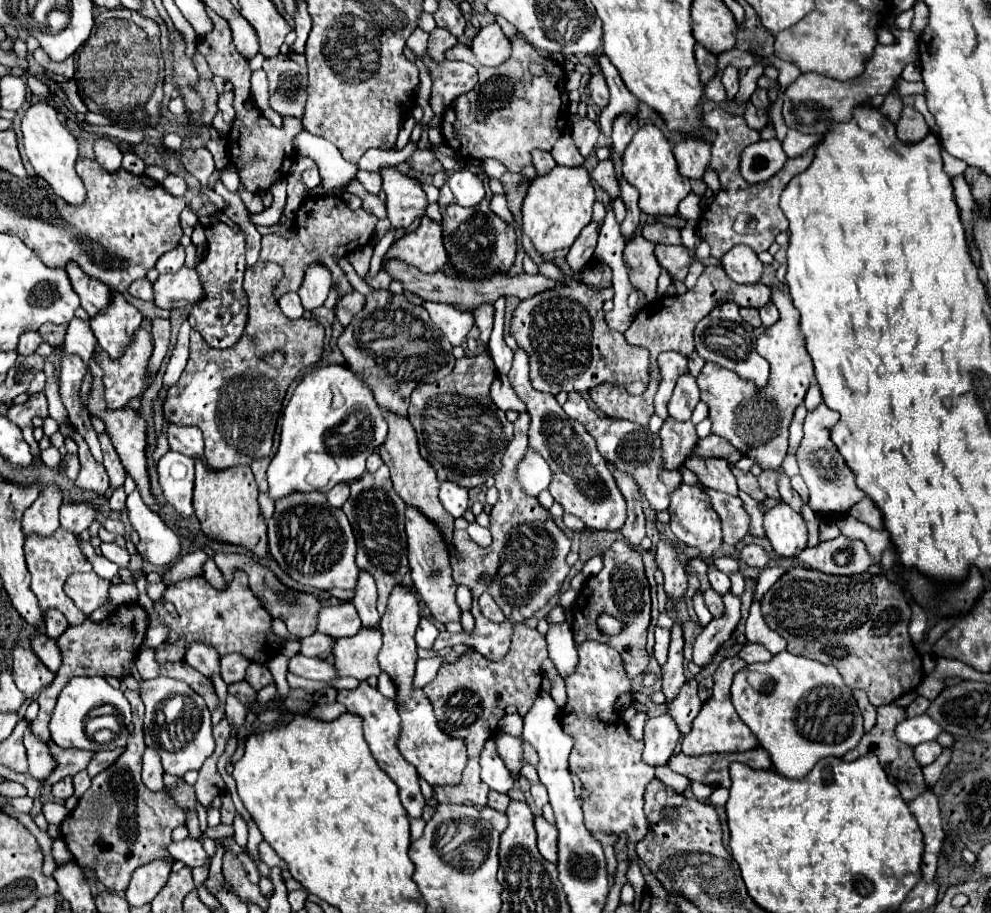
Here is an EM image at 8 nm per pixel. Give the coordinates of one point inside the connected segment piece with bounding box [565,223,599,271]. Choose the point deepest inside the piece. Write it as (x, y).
(581, 253)

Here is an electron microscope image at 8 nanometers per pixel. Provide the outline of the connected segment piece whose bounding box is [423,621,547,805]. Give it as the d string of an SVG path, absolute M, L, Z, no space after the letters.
M523 621L513 625L511 647L499 663L493 663L479 653L467 653L467 655L461 655L455 663L441 665L435 681L423 687L425 695L433 703L439 727L447 735L461 737L469 751L469 761L463 771L461 783L457 787L433 789L433 797L439 803L471 801L473 805L487 805L489 787L485 787L485 783L481 783L481 777L479 777L481 749L489 739L497 735L499 721L505 715L505 707L515 705L521 715L525 715L525 711L531 707L531 701L535 699L535 693L541 683L541 661L545 657L547 657L545 637Z

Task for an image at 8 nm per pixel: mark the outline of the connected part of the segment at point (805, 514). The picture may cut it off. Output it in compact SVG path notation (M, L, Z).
M803 503L803 507L801 507L801 517L809 529L809 547L813 547L813 545L817 545L817 533L819 533L821 517L807 503Z

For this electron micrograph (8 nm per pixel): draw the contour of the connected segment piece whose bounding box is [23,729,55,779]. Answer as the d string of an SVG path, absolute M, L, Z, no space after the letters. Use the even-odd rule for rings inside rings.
M27 729L23 741L27 747L27 757L29 757L29 773L37 779L47 777L55 767L55 761L51 759L47 745L43 741L39 741L31 729Z

